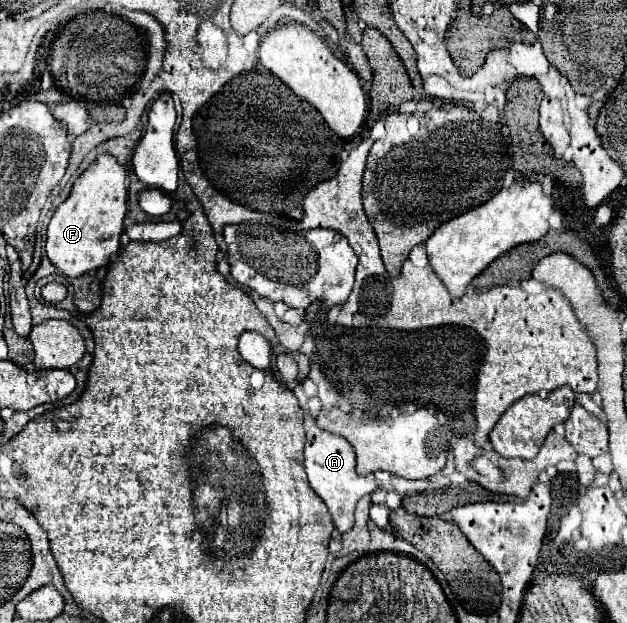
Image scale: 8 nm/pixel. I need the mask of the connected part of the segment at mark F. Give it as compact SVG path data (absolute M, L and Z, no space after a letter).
M99 155L85 173L73 183L69 199L57 207L47 229L47 257L51 265L61 271L65 277L81 277L87 271L101 269L109 265L111 257L119 251L119 237L123 233L123 221L127 215L127 171L113 155Z

